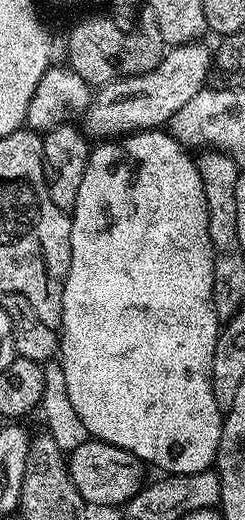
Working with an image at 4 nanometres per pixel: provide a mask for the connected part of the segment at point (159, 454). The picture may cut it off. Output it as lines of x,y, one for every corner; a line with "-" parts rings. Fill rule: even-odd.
150,130
148,132
130,132
127,136
105,138
101,144
92,149
87,162
87,170
83,170
83,183
79,186
79,194
75,198
75,206
71,209
71,262
67,270
67,282
63,286
63,322
59,329
59,363
63,370
63,382
67,382
67,395
71,398
71,406
75,406
75,414
79,414
83,426
87,426
90,437
94,440
102,440
111,446
119,446
141,459
141,463
150,469
158,468
158,473
170,476
186,476
187,474
199,474
208,472
214,467
215,454
219,450
219,438
221,437
221,421
223,409
213,403
213,391
211,390
211,362
215,358
215,342
219,331
219,321
213,305
213,251
211,250
211,238
207,234
207,198
203,194
203,182
199,178
197,161
187,151
185,145
179,143
174,136
170,136
165,130

